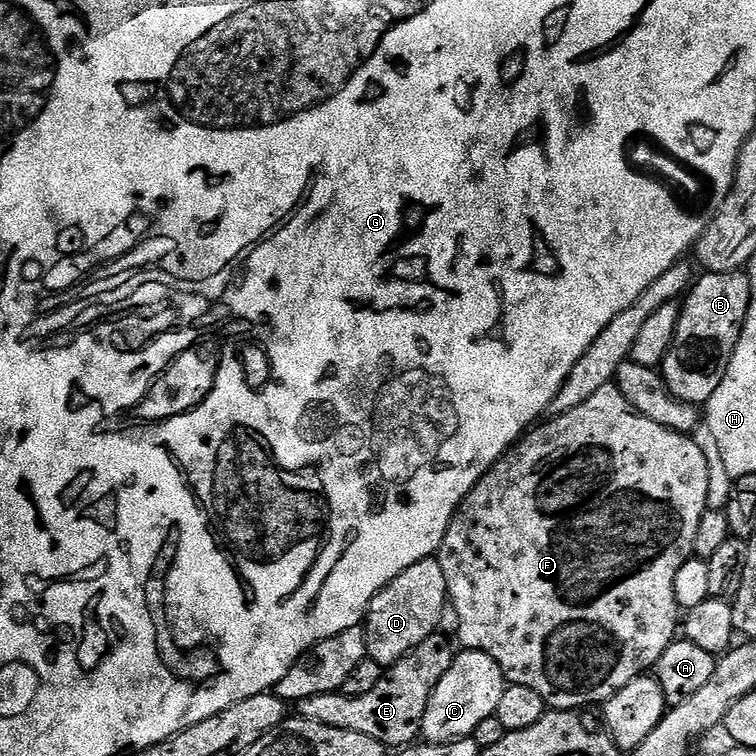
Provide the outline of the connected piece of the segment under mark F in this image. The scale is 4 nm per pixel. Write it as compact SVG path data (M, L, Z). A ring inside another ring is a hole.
M615 383L602 386L602 390L596 391L591 398L586 398L586 402L582 402L582 406L574 406L574 410L566 410L551 418L553 420L545 419L539 426L533 427L511 451L501 456L483 478L472 487L468 497L456 507L456 513L452 515L450 526L438 549L438 559L442 566L442 574L446 574L449 601L452 602L454 609L458 610L458 622L460 623L458 640L460 638L461 642L464 643L463 647L469 652L485 652L487 656L494 658L494 662L498 662L498 666L504 671L504 678L508 684L530 686L530 690L542 694L544 703L549 709L584 710L592 706L588 704L603 705L605 700L618 694L618 690L622 690L622 686L629 684L635 676L655 669L658 658L672 645L673 640L677 639L678 629L682 624L682 609L674 598L674 577L678 574L678 570L682 570L684 563L693 559L694 534L698 534L698 522L702 522L705 512L709 511L710 470L706 462L706 454L702 454L702 450L696 445L695 439L691 435L675 432L666 426L658 426L658 422L650 422L650 418L638 414L638 410L634 410L634 406L630 406L630 402L626 402L626 398L622 398Z

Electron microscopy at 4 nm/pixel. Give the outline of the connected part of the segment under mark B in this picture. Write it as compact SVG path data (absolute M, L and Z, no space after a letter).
M705 271L703 275L683 297L673 345L660 365L670 392L679 401L697 406L707 405L725 378L740 337L740 327L746 322L750 306L750 277L747 271Z

